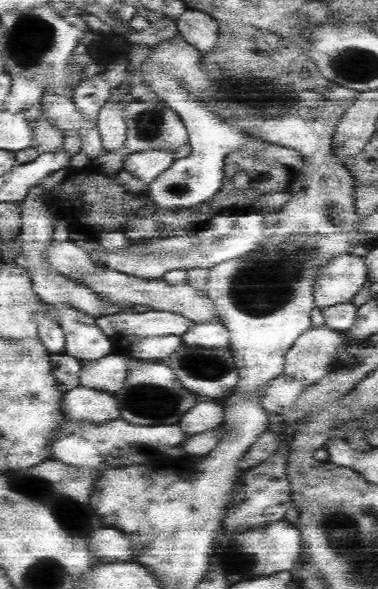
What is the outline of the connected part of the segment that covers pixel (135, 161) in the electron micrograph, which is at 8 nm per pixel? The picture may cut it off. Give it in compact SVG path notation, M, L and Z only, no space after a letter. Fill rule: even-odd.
M186 145L174 153L165 151L128 153L123 163L123 170L127 171L134 179L150 185L152 181L158 179L158 175L162 175L174 163L174 160L188 157L191 150L192 146Z

